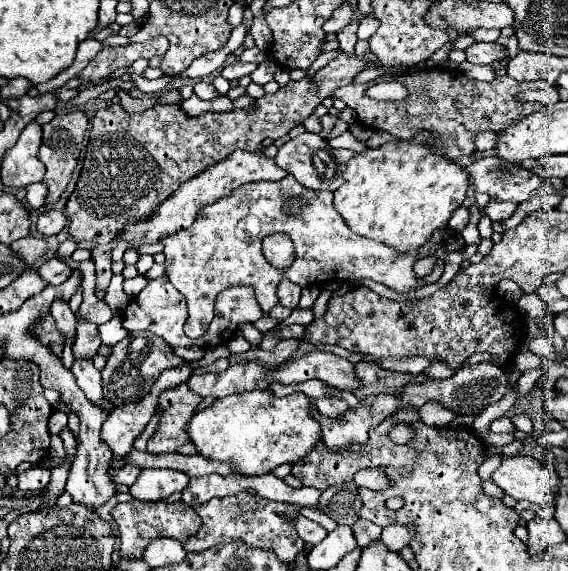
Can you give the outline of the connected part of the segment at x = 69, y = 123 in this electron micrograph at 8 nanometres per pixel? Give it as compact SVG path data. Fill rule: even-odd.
M83 110L77 112L69 112L69 114L55 114L55 118L43 126L43 144L41 144L41 152L39 152L39 160L45 164L45 178L41 180L43 184L47 184L47 198L45 198L45 206L51 206L59 200L59 196L65 192L71 174L77 166L79 154L81 154L81 144L85 140L85 130L87 130L87 114Z

